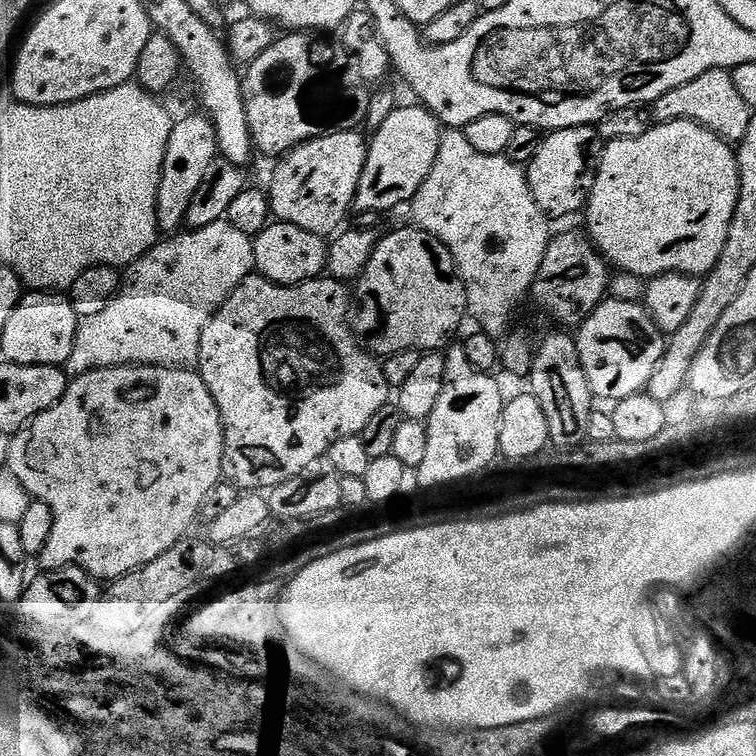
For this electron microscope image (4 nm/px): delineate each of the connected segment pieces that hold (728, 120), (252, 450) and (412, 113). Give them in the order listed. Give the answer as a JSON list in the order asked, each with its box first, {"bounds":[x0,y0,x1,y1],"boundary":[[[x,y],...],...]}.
[{"bounds":[651,68,754,142],"boundary":[[[715,68],[694,82],[686,82],[686,86],[678,86],[651,105],[653,117],[661,124],[669,124],[675,120],[692,120],[704,128],[710,129],[714,135],[729,142],[739,142],[746,134],[750,122],[754,118],[754,109],[738,94],[734,87],[731,71]]]},{"bounds":[198,274,390,490],"boundary":[[[256,274],[256,275],[253,275],[253,276],[252,276],[252,277],[251,277],[251,278],[249,278],[249,279],[247,279],[247,280],[245,280],[245,281],[244,281],[244,283],[242,283],[242,284],[240,284],[240,285],[238,285],[238,286],[237,286],[237,287],[236,287],[236,289],[234,289],[234,290],[233,290],[233,291],[232,291],[232,292],[231,292],[231,293],[230,293],[230,295],[228,295],[228,301],[227,301],[227,302],[226,302],[226,303],[225,303],[225,304],[223,304],[223,306],[221,306],[221,308],[219,308],[219,310],[218,310],[218,311],[217,311],[217,312],[216,312],[216,313],[214,313],[214,315],[213,315],[213,316],[212,316],[212,321],[210,321],[210,322],[209,322],[209,324],[208,324],[208,325],[207,325],[207,326],[206,326],[206,327],[205,327],[205,328],[204,328],[204,333],[203,333],[203,334],[202,334],[202,338],[201,338],[201,339],[200,339],[200,359],[199,359],[199,361],[198,361],[198,371],[199,371],[199,374],[200,374],[200,377],[201,377],[201,378],[202,378],[202,382],[206,382],[206,390],[210,390],[210,394],[211,394],[211,395],[212,395],[212,397],[213,397],[213,398],[214,398],[214,402],[215,402],[215,403],[216,403],[216,405],[217,405],[217,406],[218,406],[218,410],[219,410],[219,411],[220,411],[220,417],[221,417],[221,418],[222,418],[222,422],[223,422],[223,423],[224,423],[224,470],[223,470],[223,475],[224,475],[224,476],[225,476],[225,477],[227,477],[227,479],[228,479],[228,480],[229,480],[229,481],[231,481],[231,483],[232,483],[232,484],[233,484],[233,485],[235,485],[235,486],[236,486],[236,488],[237,488],[237,489],[240,489],[240,490],[264,490],[264,489],[260,489],[260,488],[265,488],[265,490],[271,490],[271,489],[273,489],[273,488],[277,488],[277,487],[278,487],[278,485],[280,485],[280,484],[287,484],[287,483],[289,483],[289,482],[292,482],[292,481],[295,481],[295,480],[296,480],[296,479],[297,479],[297,478],[300,478],[300,477],[295,477],[295,476],[300,476],[300,475],[302,475],[302,474],[303,474],[303,472],[304,472],[304,471],[306,471],[306,470],[307,470],[307,468],[308,468],[308,467],[310,467],[310,466],[311,466],[311,464],[312,464],[312,463],[314,463],[314,462],[315,462],[315,460],[316,460],[316,459],[318,459],[318,458],[319,458],[319,456],[321,456],[321,458],[324,458],[324,457],[327,457],[327,454],[328,454],[328,447],[330,447],[330,445],[331,445],[331,444],[333,444],[333,443],[334,443],[334,442],[338,442],[338,441],[339,441],[339,440],[341,440],[341,439],[342,439],[342,438],[350,438],[350,437],[351,437],[351,436],[360,436],[360,435],[361,435],[361,433],[363,433],[363,430],[364,430],[364,427],[365,427],[365,426],[366,426],[366,422],[370,422],[370,418],[374,418],[374,414],[378,414],[378,410],[382,410],[382,409],[383,409],[383,408],[385,408],[385,406],[386,406],[386,405],[387,405],[387,404],[388,404],[388,403],[389,403],[389,400],[388,400],[388,392],[389,392],[389,393],[390,393],[390,386],[389,386],[389,384],[388,384],[388,383],[387,383],[387,382],[386,382],[386,374],[385,374],[385,373],[384,373],[384,366],[383,366],[383,363],[381,363],[381,361],[380,361],[380,360],[379,360],[379,359],[377,359],[377,357],[376,357],[376,356],[375,356],[375,355],[373,355],[373,353],[371,353],[371,352],[369,352],[369,351],[368,351],[368,349],[367,349],[367,347],[365,347],[365,345],[364,345],[364,344],[363,344],[363,343],[361,343],[361,341],[360,341],[360,340],[359,340],[359,339],[358,339],[358,337],[357,337],[357,335],[356,335],[356,333],[355,333],[355,331],[354,331],[354,328],[353,328],[353,325],[352,325],[352,324],[351,324],[351,323],[350,323],[350,316],[349,316],[349,320],[348,320],[348,300],[349,300],[349,304],[350,304],[350,292],[349,292],[349,289],[348,289],[348,292],[347,292],[347,290],[346,290],[346,289],[344,289],[344,288],[347,288],[347,287],[345,287],[345,285],[344,285],[344,284],[343,284],[343,283],[341,283],[341,281],[338,281],[338,280],[333,280],[333,279],[331,279],[331,278],[317,278],[317,279],[314,279],[314,280],[308,280],[308,281],[307,281],[307,282],[306,282],[306,283],[305,283],[305,284],[296,284],[296,285],[295,285],[295,286],[293,286],[293,288],[283,288],[283,287],[282,287],[282,285],[281,285],[281,284],[272,284],[272,283],[271,283],[271,282],[270,282],[270,281],[269,281],[269,280],[265,280],[265,279],[264,279],[264,277],[263,277],[263,276],[261,276],[261,275],[259,275],[259,274]]]},{"bounds":[355,106,442,212],"boundary":[[[397,106],[368,140],[368,157],[356,191],[355,211],[388,212],[407,205],[418,194],[422,182],[434,170],[442,125],[427,108]]]}]

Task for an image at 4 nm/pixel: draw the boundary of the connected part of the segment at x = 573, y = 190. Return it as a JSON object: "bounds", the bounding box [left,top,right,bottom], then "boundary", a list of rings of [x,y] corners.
{"bounds":[526,126,605,221],"boundary":[[[592,126],[549,131],[541,139],[538,154],[534,154],[534,158],[526,166],[530,194],[534,194],[534,202],[538,202],[545,216],[553,221],[585,211],[588,196],[596,181],[600,153],[605,146],[605,141],[600,140],[596,131]]]}

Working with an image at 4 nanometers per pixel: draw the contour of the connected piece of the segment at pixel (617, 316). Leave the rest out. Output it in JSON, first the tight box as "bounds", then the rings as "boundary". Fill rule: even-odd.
{"bounds":[574,298,666,402],"boundary":[[[613,298],[597,306],[579,325],[574,337],[586,382],[597,401],[615,402],[641,395],[666,347],[665,333],[654,323],[643,303]]]}

